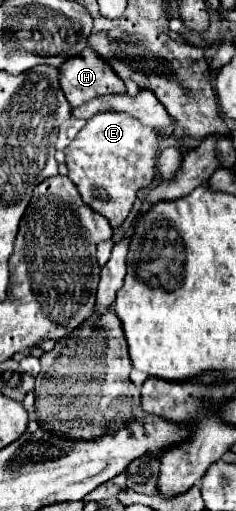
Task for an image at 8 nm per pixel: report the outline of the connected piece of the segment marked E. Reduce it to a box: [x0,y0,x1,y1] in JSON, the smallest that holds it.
[64,112,158,228]

